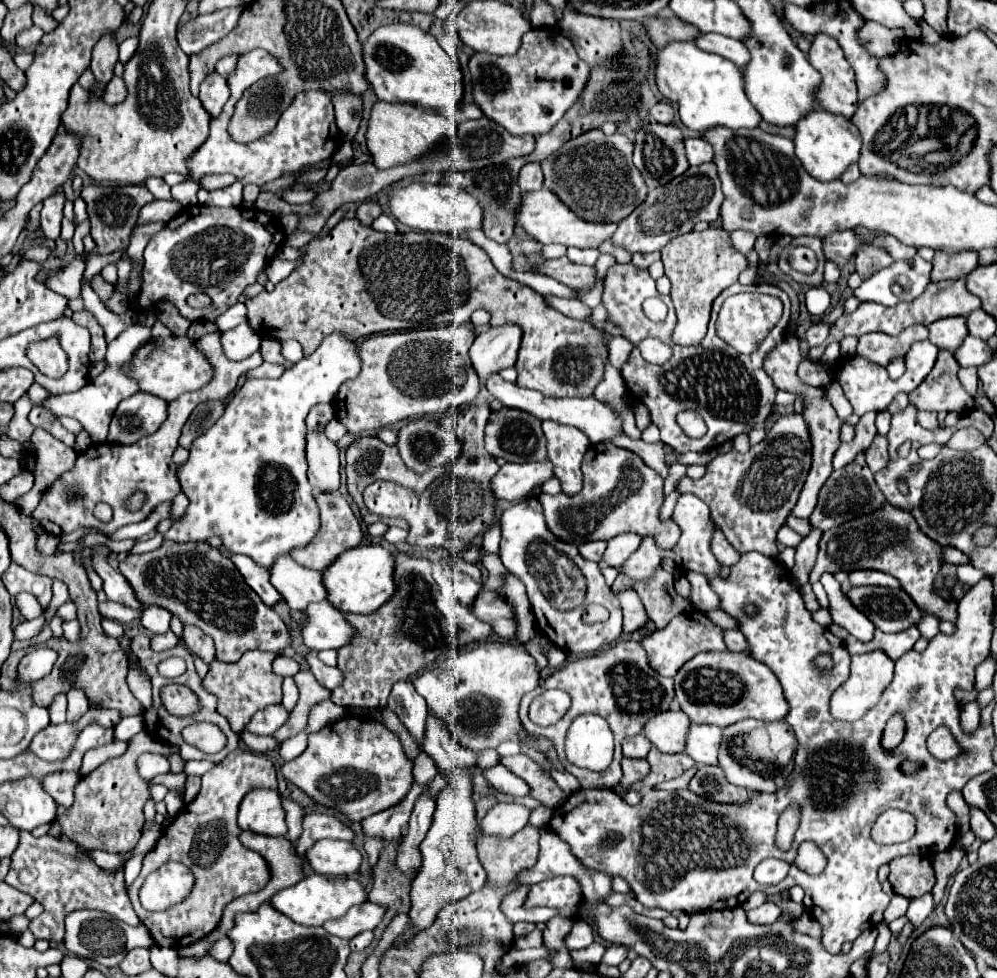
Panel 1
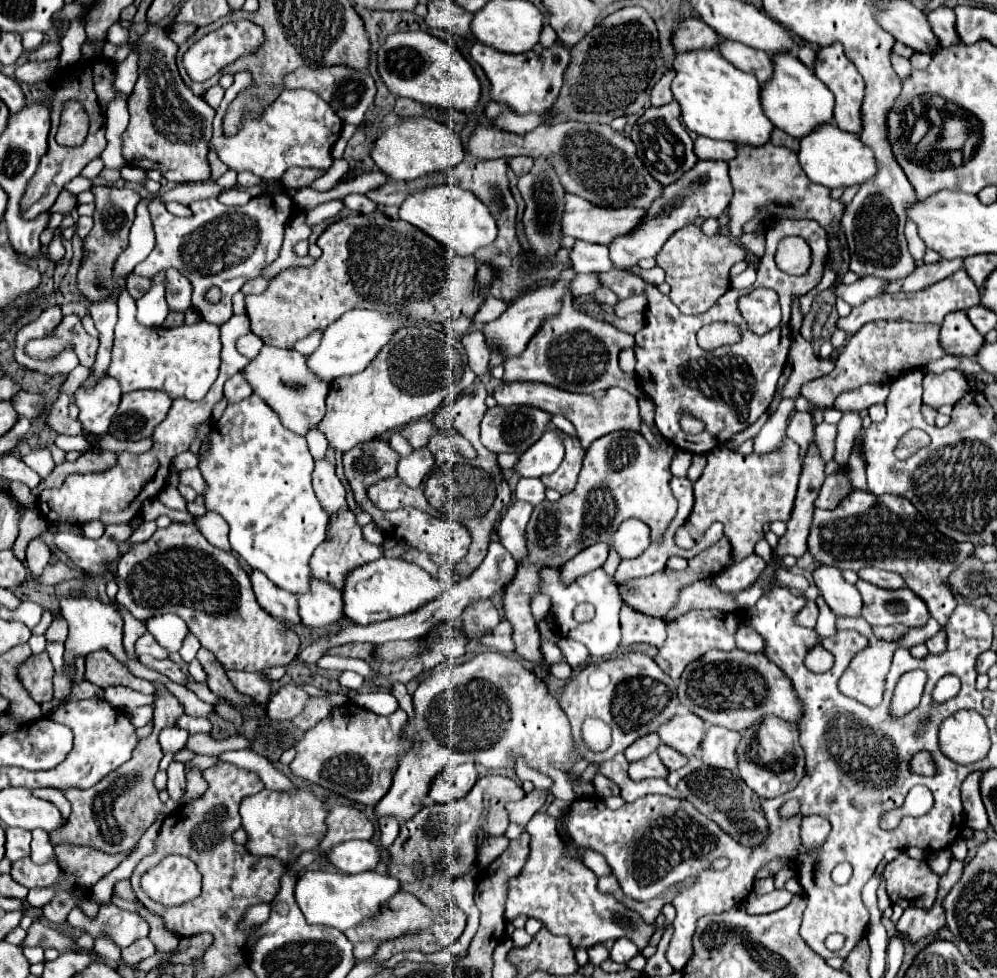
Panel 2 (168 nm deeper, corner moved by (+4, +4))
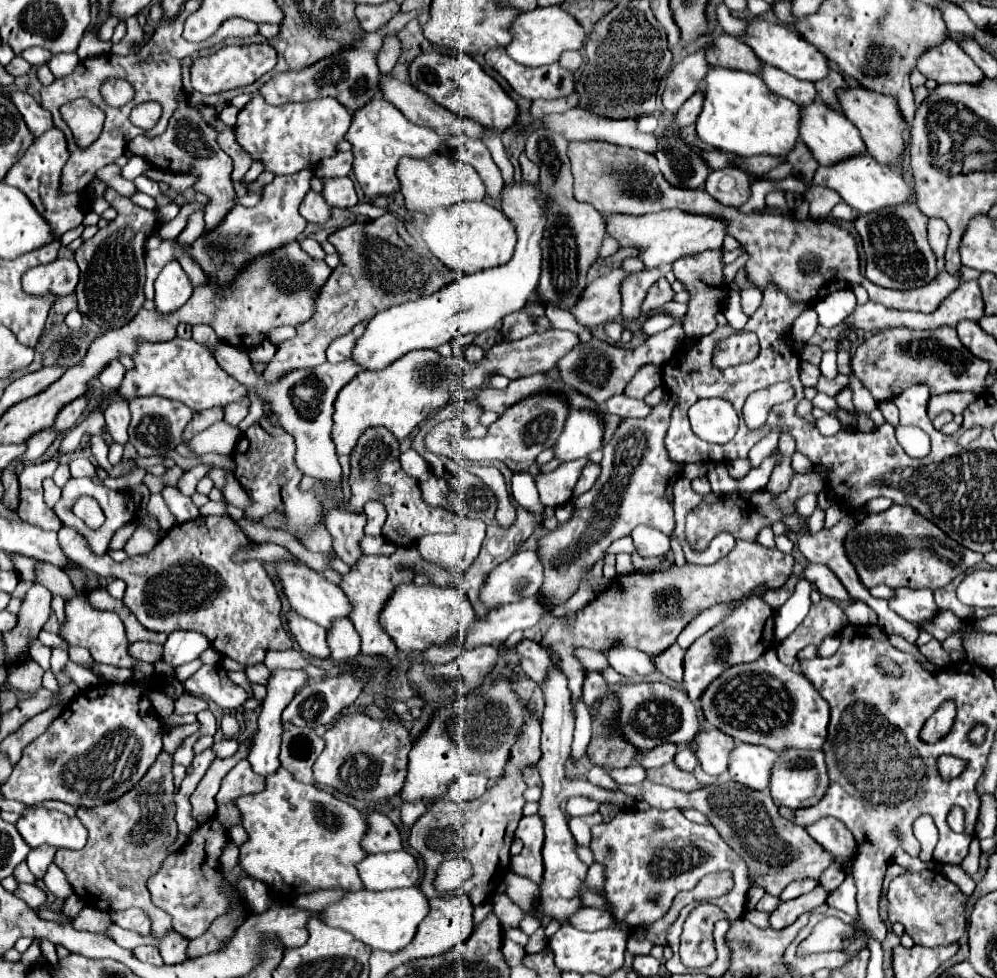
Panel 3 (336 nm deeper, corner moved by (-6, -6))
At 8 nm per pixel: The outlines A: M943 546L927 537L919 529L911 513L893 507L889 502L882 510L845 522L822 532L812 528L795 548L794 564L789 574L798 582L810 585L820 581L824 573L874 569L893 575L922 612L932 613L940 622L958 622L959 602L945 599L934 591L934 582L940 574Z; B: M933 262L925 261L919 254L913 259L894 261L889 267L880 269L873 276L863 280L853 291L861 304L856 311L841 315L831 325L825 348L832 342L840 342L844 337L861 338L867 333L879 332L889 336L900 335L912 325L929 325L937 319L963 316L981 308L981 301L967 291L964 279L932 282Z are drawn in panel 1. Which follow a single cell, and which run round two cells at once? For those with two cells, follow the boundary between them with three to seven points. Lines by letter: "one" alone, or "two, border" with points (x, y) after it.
A: two, border (822, 532), (817, 544), (815, 561), (809, 574), (810, 583)
B: two, border (932, 282), (915, 299), (898, 302), (892, 306), (874, 301), (861, 302)

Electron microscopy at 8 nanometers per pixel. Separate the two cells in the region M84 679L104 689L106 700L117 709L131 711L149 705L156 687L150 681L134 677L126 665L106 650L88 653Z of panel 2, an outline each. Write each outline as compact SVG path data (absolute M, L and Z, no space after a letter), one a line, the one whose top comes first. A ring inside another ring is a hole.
M106 650L88 653L85 660L84 674L84 679L104 690L108 687L124 685L151 696L156 691L153 683L134 677L130 673L129 668L126 668L126 665L121 664L121 661L117 661Z
M124 685L108 687L104 693L106 700L111 705L126 712L151 703L151 695L138 692Z

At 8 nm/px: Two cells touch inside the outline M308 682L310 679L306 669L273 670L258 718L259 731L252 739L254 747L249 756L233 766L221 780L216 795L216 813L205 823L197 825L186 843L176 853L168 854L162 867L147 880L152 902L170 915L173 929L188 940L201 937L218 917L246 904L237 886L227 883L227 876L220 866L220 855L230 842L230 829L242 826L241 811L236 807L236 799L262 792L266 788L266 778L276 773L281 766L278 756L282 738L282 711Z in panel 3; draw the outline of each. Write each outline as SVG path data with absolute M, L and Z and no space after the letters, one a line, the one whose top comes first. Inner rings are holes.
M306 669L273 670L269 684L266 686L266 696L258 718L259 731L252 739L254 747L252 747L249 756L246 758L255 774L267 778L276 773L279 766L281 766L278 756L281 745L280 740L282 738L282 711L288 707L288 704L298 690L302 689L308 682L310 682L310 679Z
M247 759L239 761L221 780L216 795L216 813L205 823L197 825L186 843L176 853L168 854L162 867L147 880L147 890L152 902L170 915L173 929L186 939L195 940L201 937L218 917L227 915L236 907L245 906L246 900L237 886L227 883L227 876L220 866L220 855L230 842L230 829L242 826L241 811L236 807L236 799L256 795L264 788L266 778L255 774Z

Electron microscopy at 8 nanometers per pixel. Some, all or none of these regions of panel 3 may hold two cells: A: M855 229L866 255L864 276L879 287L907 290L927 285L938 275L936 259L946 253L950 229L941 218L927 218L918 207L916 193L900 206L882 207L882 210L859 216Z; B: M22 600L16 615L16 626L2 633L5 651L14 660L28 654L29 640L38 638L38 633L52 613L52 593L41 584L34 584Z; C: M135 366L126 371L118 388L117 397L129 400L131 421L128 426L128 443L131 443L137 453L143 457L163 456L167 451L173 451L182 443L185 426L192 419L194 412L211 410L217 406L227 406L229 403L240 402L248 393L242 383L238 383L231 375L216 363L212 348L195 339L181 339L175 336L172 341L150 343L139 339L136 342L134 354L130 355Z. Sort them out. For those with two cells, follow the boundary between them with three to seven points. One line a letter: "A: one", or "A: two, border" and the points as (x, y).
A: two, border (928, 218), (926, 239), (936, 258)
B: one
C: two, border (129, 400), (137, 396), (156, 394), (183, 402), (194, 411)

